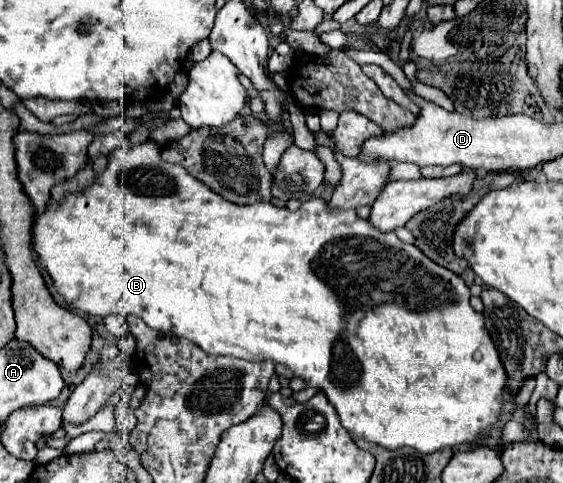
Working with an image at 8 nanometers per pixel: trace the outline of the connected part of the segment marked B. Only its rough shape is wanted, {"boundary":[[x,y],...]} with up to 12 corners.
{"boundary":[[153,141],[33,217],[73,309],[323,389],[421,453],[499,421],[453,271],[235,205]]}

